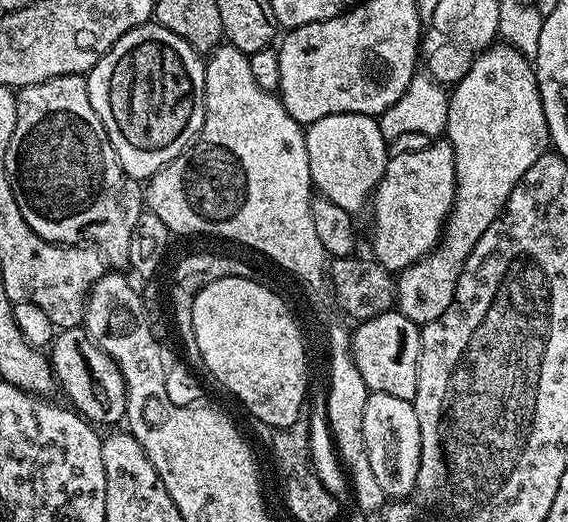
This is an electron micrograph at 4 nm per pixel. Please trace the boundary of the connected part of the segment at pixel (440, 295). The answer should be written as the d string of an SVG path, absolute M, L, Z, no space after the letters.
M493 44L479 54L466 76L451 87L448 99L448 128L446 141L454 152L454 168L456 169L456 203L452 205L452 213L444 223L444 232L440 241L424 258L417 260L413 266L399 271L395 279L396 301L400 313L417 324L433 322L450 308L454 300L454 292L458 288L460 274L464 270L464 261L470 252L482 240L486 228L494 224L494 220L504 211L506 200L510 200L510 192L530 172L530 164L538 160L550 146L546 112L542 108L542 96L538 92L538 80L533 63L522 52L507 44Z

